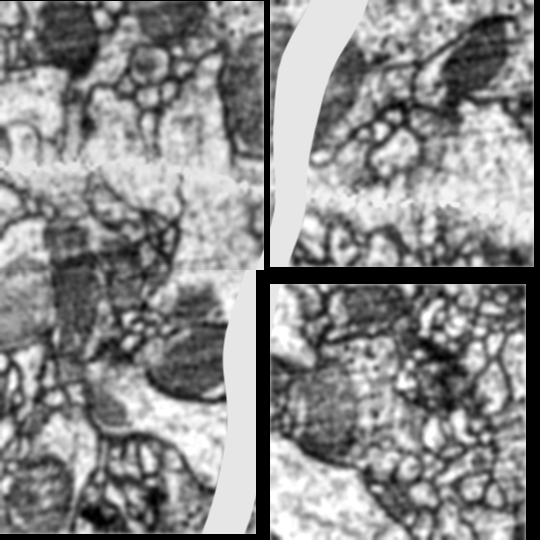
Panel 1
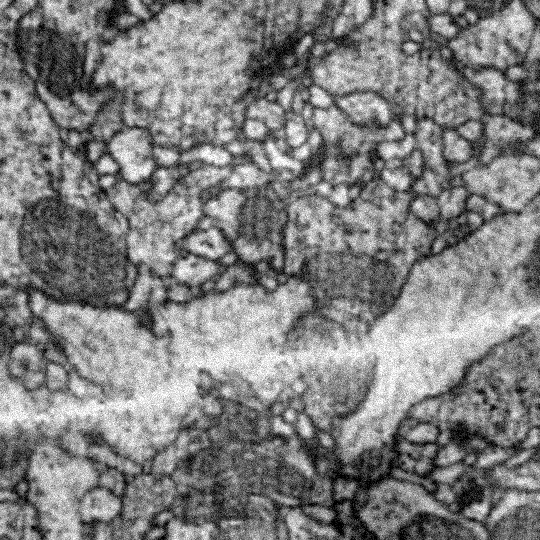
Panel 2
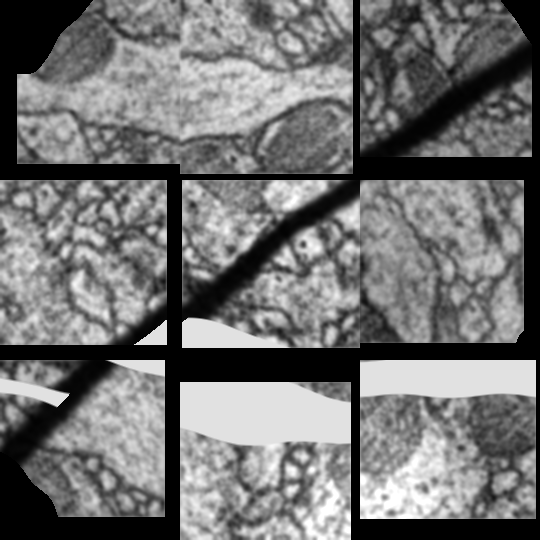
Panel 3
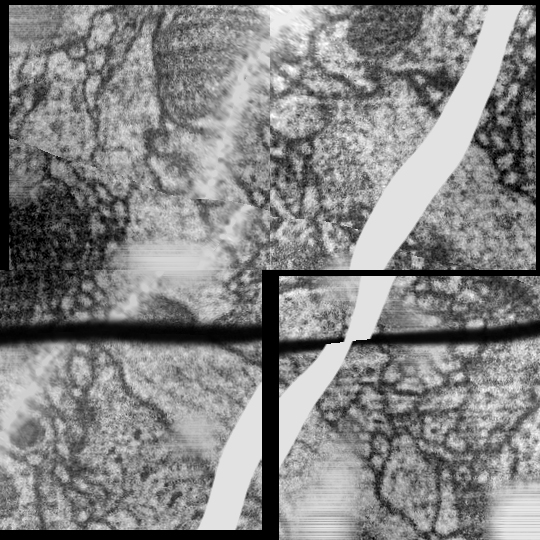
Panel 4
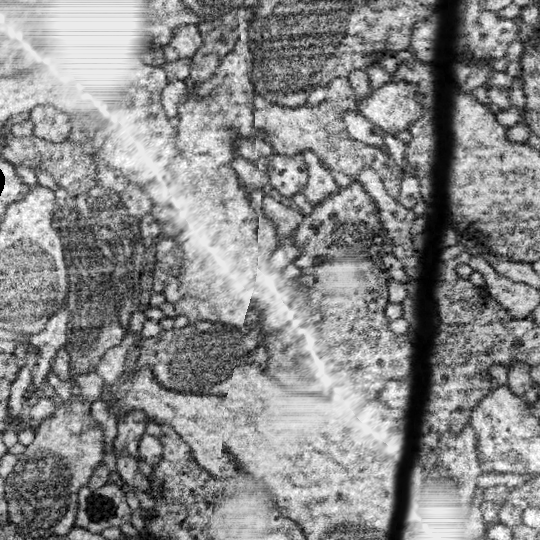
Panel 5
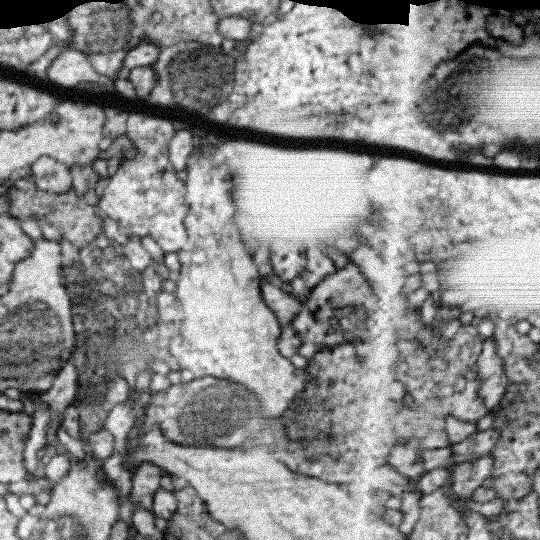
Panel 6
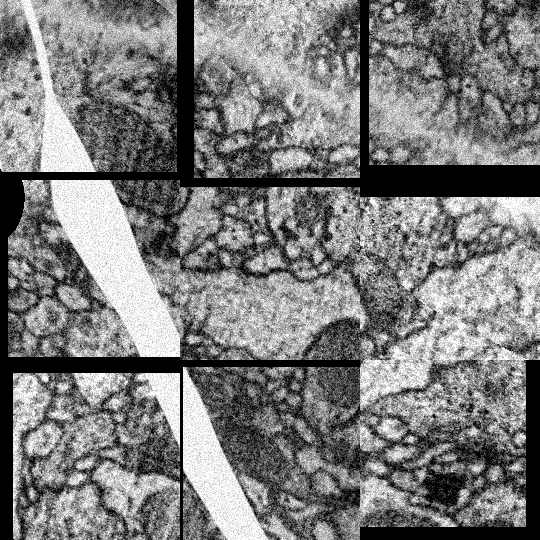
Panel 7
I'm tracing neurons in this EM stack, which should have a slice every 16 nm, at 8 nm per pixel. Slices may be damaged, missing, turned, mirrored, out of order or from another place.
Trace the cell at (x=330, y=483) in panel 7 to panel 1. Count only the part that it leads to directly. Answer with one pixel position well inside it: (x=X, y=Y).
(x=78, y=392)

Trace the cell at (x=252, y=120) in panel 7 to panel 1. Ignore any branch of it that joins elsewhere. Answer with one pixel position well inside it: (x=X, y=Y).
(x=402, y=151)

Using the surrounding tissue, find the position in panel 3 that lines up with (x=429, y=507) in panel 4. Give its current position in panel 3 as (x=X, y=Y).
(x=28, y=135)

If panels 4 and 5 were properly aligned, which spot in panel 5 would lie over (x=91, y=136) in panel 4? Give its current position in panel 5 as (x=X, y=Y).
(x=169, y=144)

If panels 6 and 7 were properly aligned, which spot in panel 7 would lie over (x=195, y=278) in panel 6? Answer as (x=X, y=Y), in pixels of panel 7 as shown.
(x=218, y=324)

